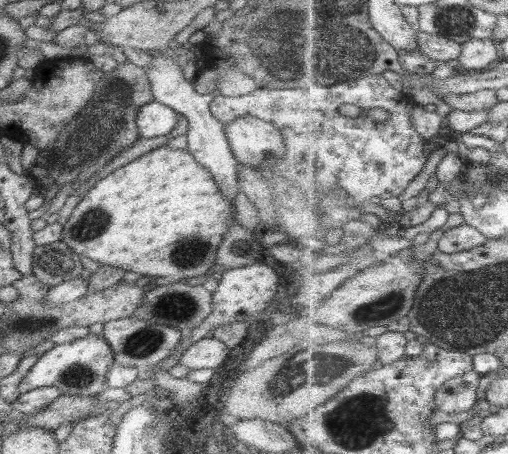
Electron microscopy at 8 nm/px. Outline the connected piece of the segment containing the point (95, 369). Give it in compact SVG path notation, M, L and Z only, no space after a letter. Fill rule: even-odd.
M88 333L85 337L72 342L54 345L38 357L19 384L19 390L25 393L33 388L56 386L62 395L95 396L107 387L107 376L114 363L114 351L106 339Z

